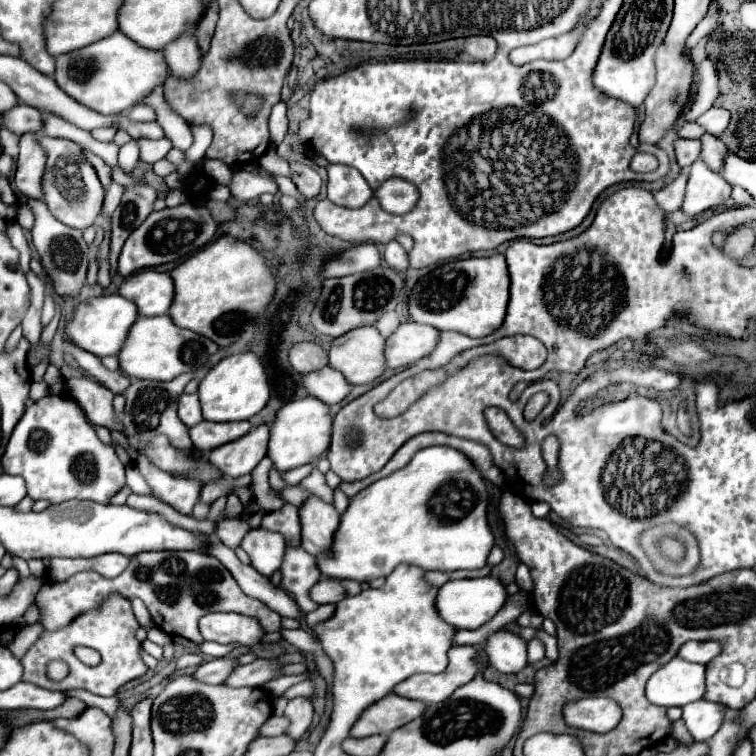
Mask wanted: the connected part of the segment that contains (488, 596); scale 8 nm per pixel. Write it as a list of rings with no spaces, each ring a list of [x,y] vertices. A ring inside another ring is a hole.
[[[477,577],[477,579],[457,579],[447,581],[437,595],[437,611],[439,615],[455,625],[457,629],[479,629],[483,623],[487,623],[507,601],[509,593],[501,579],[497,577]]]

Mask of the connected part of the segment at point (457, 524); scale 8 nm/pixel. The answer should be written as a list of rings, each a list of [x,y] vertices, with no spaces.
[[[425,447],[415,453],[409,467],[403,467],[389,477],[375,481],[371,487],[357,493],[347,511],[341,515],[341,525],[333,541],[333,559],[317,559],[323,575],[337,579],[355,579],[359,583],[377,577],[387,577],[399,563],[423,567],[425,571],[455,571],[481,569],[493,547],[493,533],[487,521],[489,493],[477,467],[453,451],[453,447]]]

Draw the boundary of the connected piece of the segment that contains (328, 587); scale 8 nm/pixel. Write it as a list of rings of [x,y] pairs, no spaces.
[[[319,579],[311,589],[311,599],[319,605],[321,603],[339,603],[345,597],[347,597],[345,589],[335,579]]]

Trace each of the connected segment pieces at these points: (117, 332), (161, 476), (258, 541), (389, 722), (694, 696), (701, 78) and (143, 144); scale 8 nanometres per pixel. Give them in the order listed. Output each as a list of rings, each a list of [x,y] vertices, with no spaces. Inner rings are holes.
[[[101,295],[101,297],[93,297],[87,303],[79,303],[75,309],[75,317],[73,321],[69,321],[65,325],[65,337],[69,337],[71,341],[75,341],[79,347],[83,347],[85,351],[97,355],[97,357],[107,357],[107,355],[119,355],[129,327],[133,327],[133,323],[137,321],[139,311],[137,305],[121,295]]]
[[[137,455],[137,467],[145,477],[147,485],[151,487],[153,495],[159,497],[163,503],[171,505],[175,511],[183,515],[191,515],[193,505],[199,501],[201,483],[195,479],[175,479],[173,475],[159,471],[155,465],[147,461],[147,457]]]
[[[251,529],[241,547],[251,557],[251,565],[265,577],[271,577],[279,571],[285,555],[285,539],[279,533],[271,533],[265,529]]]
[[[387,695],[379,703],[373,703],[353,725],[351,735],[353,737],[369,737],[369,735],[387,735],[395,731],[397,727],[403,727],[405,723],[417,719],[417,715],[423,715],[427,709],[425,703],[405,699],[399,695]]]
[[[671,659],[647,681],[647,699],[663,707],[685,707],[705,695],[705,665]]]
[[[705,59],[695,67],[695,79],[697,89],[693,89],[691,103],[683,113],[687,121],[695,121],[699,115],[703,115],[707,109],[713,107],[715,99],[719,97],[719,77],[711,59]]]
[[[139,139],[139,149],[141,149],[141,159],[145,163],[155,163],[159,159],[163,159],[167,155],[167,151],[171,149],[171,143],[169,139],[157,139],[157,141],[151,141],[151,139]]]

